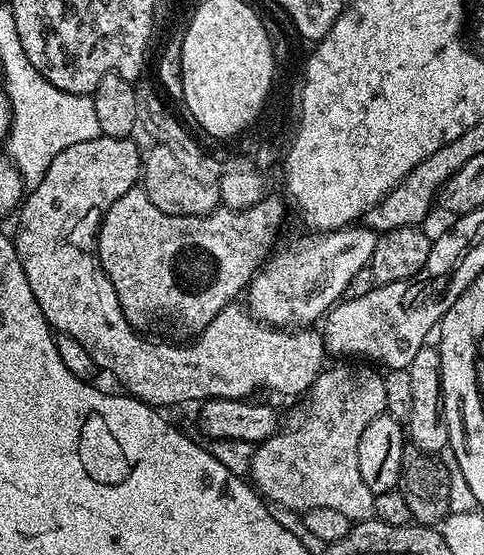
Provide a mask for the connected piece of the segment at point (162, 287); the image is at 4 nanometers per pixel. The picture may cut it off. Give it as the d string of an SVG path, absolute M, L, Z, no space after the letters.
M142 186L131 187L125 197L117 197L117 201L109 205L99 227L97 250L99 264L109 281L113 281L113 289L117 289L117 301L121 301L121 309L131 326L143 329L146 323L154 319L172 319L177 326L195 331L191 333L203 332L209 321L213 321L213 317L225 309L225 305L236 302L244 294L256 271L272 254L276 246L275 238L287 215L283 208L284 200L280 199L271 193L257 205L240 211L231 211L220 205L208 215L170 215L161 213L161 209L149 201Z

